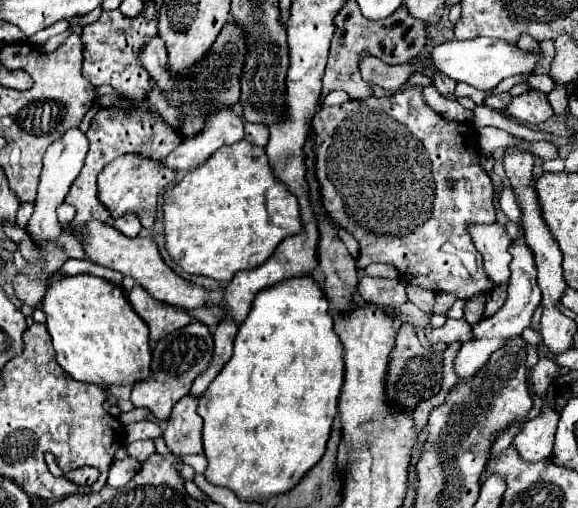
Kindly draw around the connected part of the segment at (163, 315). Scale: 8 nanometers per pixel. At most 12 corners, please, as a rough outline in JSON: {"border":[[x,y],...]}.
{"border":[[138,284],[132,308],[148,324],[150,340],[192,322],[186,310],[152,298]]}

